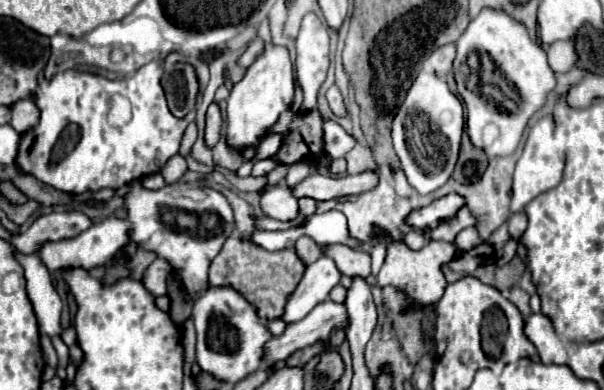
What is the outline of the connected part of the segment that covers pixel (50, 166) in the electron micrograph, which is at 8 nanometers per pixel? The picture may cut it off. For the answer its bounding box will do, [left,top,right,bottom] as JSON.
[16,60,195,194]

